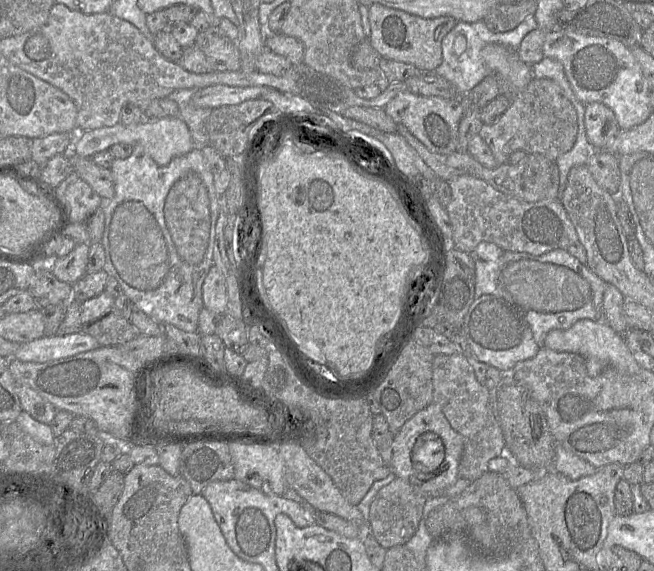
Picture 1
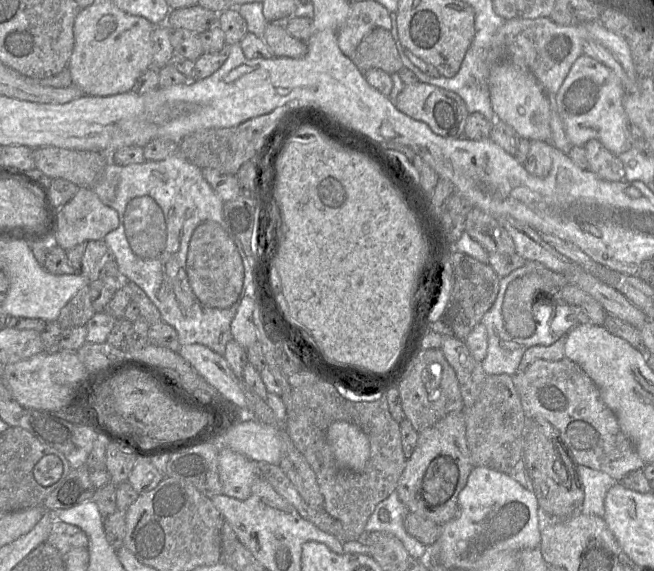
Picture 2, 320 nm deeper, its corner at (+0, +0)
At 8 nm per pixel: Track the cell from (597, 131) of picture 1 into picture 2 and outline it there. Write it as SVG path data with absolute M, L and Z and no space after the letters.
M597 139L589 140L585 145L589 170L607 181L625 179L625 169L619 157L609 151Z

